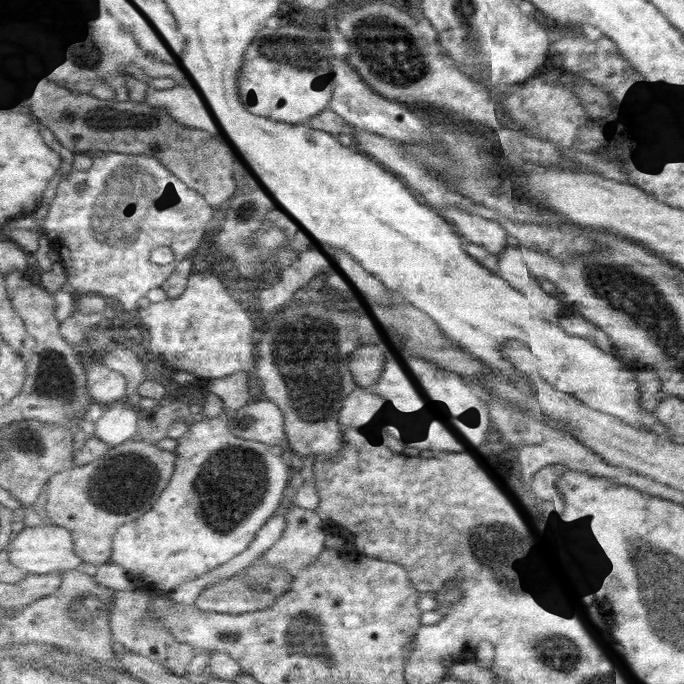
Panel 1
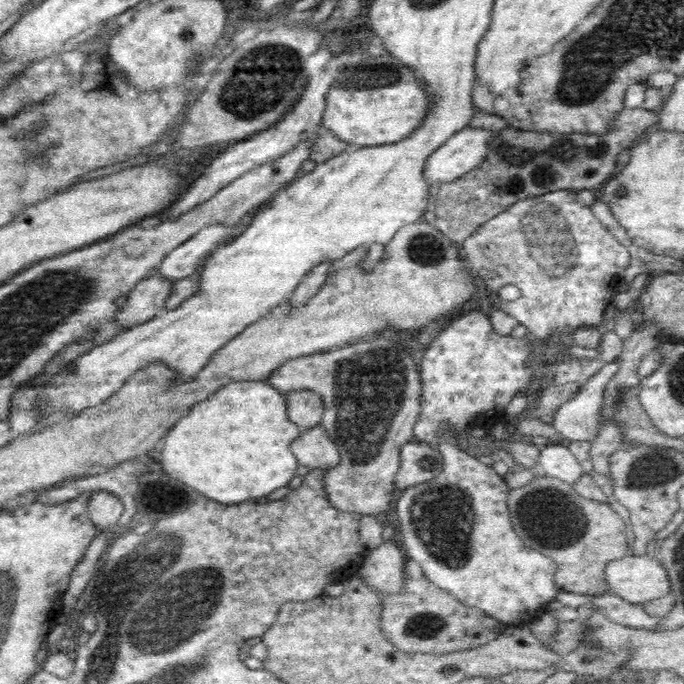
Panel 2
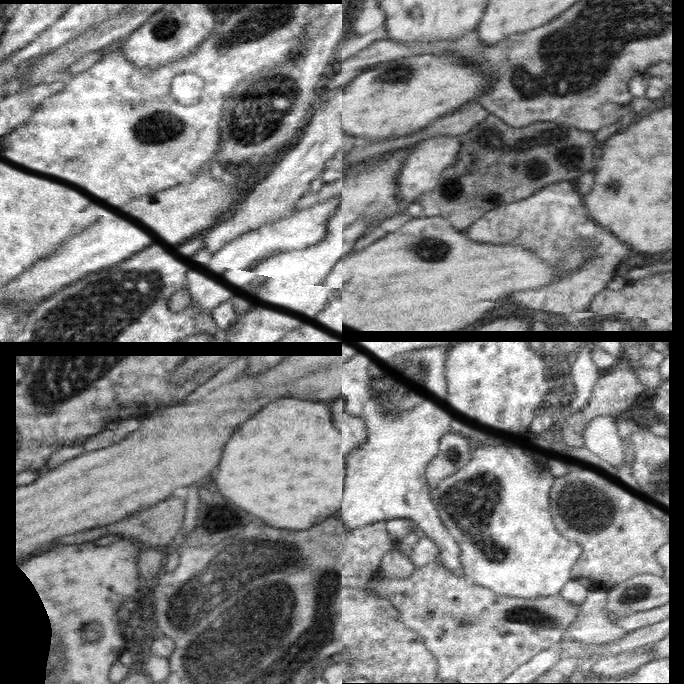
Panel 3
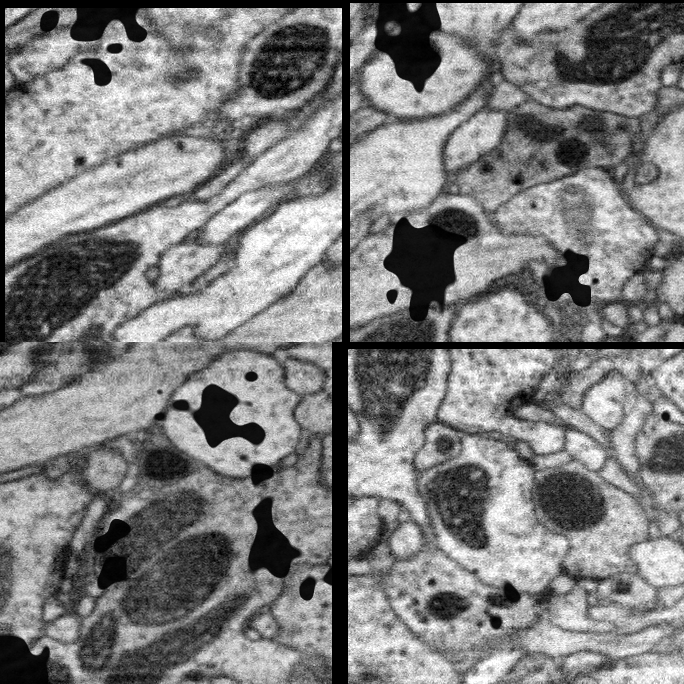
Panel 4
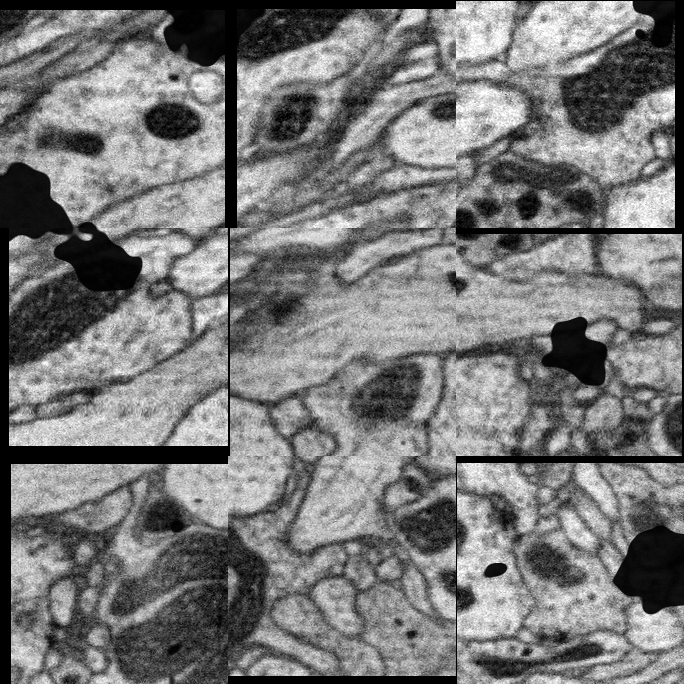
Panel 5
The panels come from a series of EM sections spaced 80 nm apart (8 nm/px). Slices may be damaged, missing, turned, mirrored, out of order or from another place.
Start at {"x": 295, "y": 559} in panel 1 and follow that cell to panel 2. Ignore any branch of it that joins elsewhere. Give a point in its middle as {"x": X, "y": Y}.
{"x": 383, "y": 570}

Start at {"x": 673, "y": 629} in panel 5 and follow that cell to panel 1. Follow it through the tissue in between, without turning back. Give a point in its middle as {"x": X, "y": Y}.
{"x": 45, "y": 550}

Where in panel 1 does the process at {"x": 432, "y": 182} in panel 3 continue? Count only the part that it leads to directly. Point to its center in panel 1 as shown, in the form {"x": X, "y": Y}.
{"x": 192, "y": 107}

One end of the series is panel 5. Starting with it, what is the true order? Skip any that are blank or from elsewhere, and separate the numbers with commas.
5, 3, 4, 2, 1

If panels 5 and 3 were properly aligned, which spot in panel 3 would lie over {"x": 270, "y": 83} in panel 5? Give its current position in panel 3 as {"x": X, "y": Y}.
{"x": 239, "y": 82}

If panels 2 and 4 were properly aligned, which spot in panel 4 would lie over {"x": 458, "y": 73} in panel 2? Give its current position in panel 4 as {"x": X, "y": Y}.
{"x": 489, "y": 49}

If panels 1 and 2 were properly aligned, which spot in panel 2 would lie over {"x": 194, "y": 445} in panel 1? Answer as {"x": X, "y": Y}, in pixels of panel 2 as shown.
{"x": 482, "y": 483}

